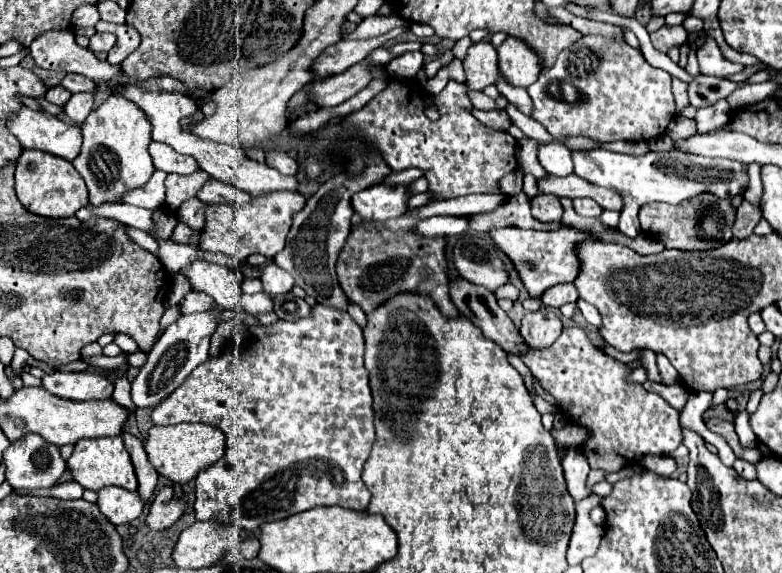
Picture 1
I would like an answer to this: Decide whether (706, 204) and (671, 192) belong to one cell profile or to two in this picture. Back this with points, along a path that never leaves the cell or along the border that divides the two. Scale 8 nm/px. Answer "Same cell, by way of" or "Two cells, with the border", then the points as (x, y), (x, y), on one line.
Two cells, with the border (641, 231), (638, 214), (640, 208), (649, 203), (663, 202), (678, 205), (702, 194), (711, 194), (719, 199), (730, 200)

